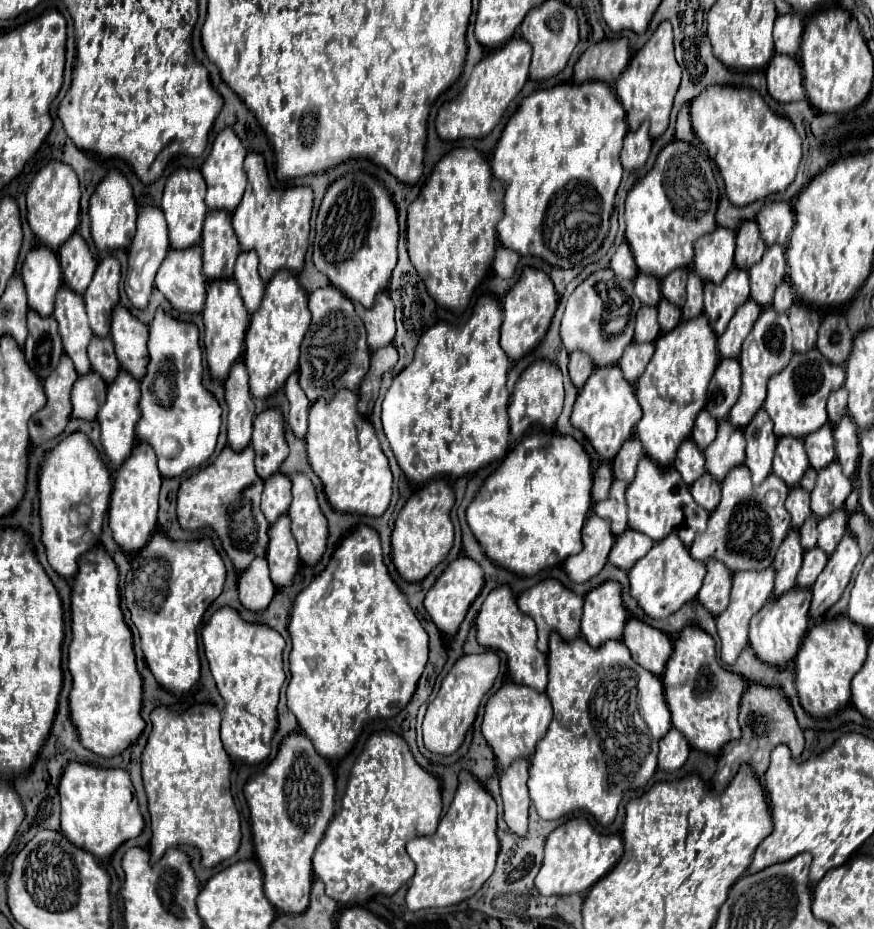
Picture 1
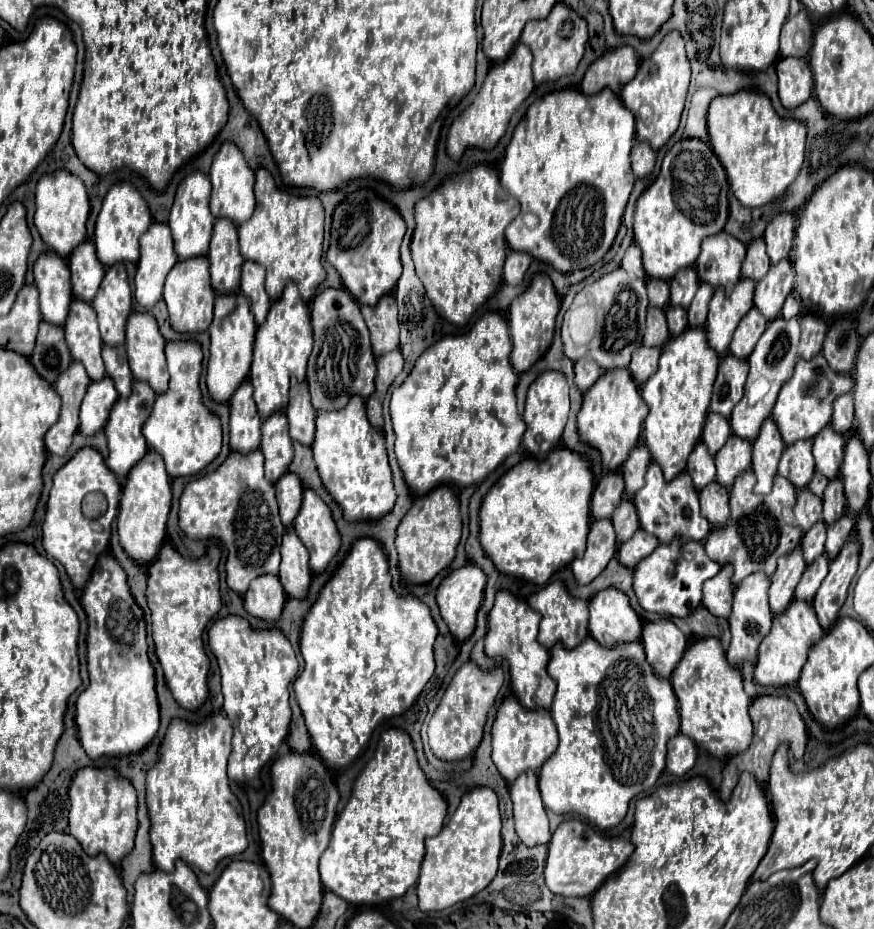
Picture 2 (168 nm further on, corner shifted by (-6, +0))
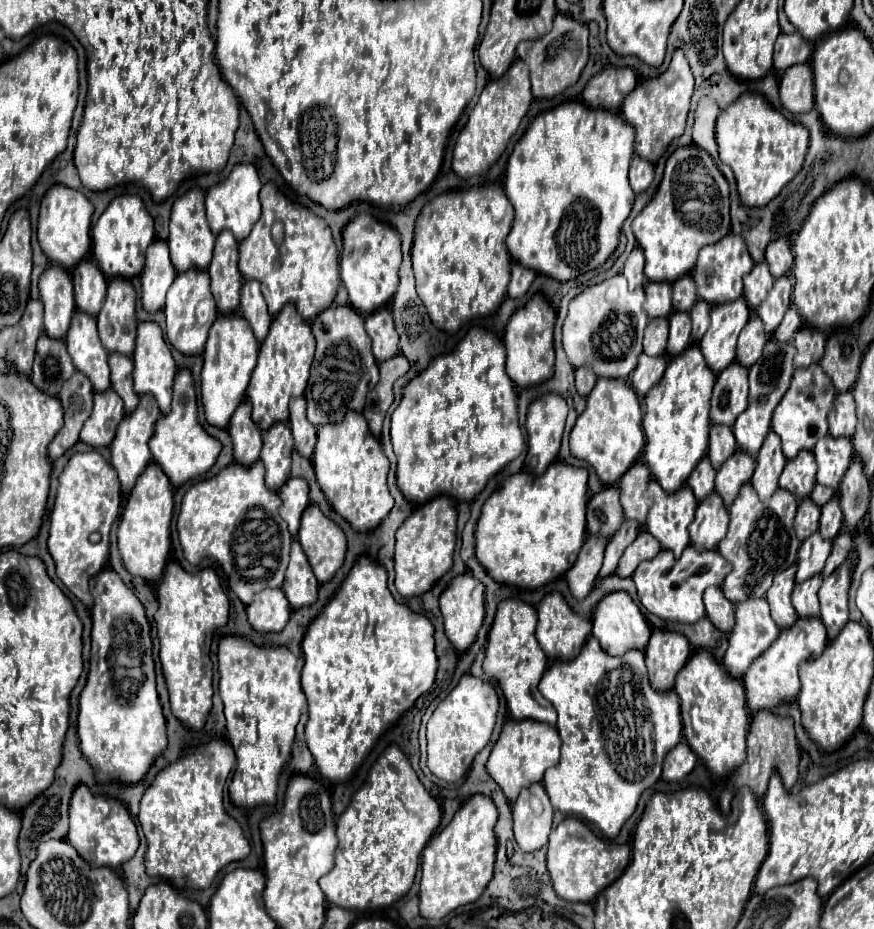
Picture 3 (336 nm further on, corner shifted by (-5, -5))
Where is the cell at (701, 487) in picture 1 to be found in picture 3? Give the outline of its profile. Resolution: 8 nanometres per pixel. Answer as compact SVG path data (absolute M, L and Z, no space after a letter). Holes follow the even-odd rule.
M712 492L696 508L696 518L690 524L690 544L698 550L714 550L728 530L728 510L722 498Z

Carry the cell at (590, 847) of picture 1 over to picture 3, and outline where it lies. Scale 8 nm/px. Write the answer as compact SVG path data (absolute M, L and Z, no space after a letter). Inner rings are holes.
M566 818L550 832L548 872L556 894L568 902L592 902L606 886L622 876L630 862L630 846L598 838L582 820Z

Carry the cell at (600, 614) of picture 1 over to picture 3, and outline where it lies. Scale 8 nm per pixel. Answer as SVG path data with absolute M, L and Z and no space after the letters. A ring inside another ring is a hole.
M612 592L594 610L594 616L592 616L592 634L600 640L604 652L608 652L612 656L614 654L622 656L624 652L628 652L632 648L644 650L646 644L648 644L648 638L650 638L652 630L650 630L646 618L642 616L638 604L626 592Z

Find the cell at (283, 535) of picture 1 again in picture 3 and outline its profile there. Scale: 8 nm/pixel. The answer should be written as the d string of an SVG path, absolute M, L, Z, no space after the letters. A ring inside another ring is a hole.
M294 540L290 564L282 584L282 590L286 598L290 600L290 606L302 608L302 606L314 604L318 600L318 586L320 584L310 568L310 562L306 560L306 554L302 552L302 546L298 544L298 540Z

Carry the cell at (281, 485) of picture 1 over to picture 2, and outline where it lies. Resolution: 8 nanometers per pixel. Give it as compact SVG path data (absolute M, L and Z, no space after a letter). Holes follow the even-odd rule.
M285 473L275 483L275 491L277 491L277 503L279 503L281 521L283 521L285 527L291 527L293 519L299 513L299 507L301 507L303 485L301 485L301 481L299 481L299 477L295 473Z

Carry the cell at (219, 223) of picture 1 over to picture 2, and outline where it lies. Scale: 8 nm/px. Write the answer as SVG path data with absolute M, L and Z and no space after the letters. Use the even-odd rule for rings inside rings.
M217 219L213 227L211 247L209 247L209 263L211 263L211 285L217 293L237 291L241 279L243 257L239 253L237 241L237 225L231 219Z

